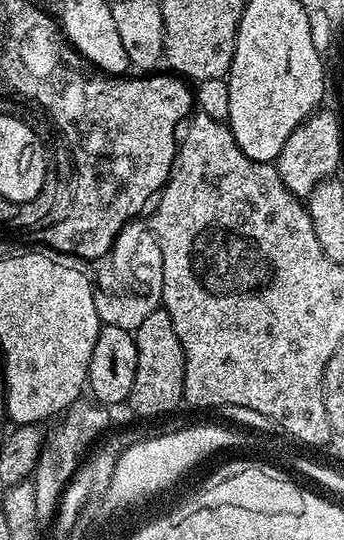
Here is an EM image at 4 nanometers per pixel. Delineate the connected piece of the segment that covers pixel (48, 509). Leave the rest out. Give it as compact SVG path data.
M78 400L69 405L69 409L56 423L58 424L57 431L53 435L48 435L41 454L38 456L37 466L32 471L31 481L35 488L35 512L38 523L49 524L54 521L54 515L58 510L64 490L82 464L77 459L77 455L85 458L90 453L89 445L93 446L97 442L96 434L106 433L110 411L96 401L85 401Z

